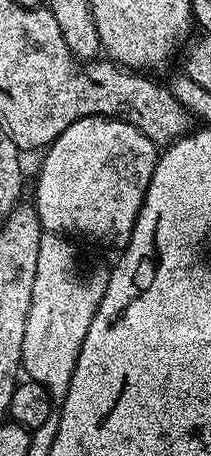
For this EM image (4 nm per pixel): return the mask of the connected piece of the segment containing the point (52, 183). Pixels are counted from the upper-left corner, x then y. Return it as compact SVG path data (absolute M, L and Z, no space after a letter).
M83 117L58 139L47 146L40 165L40 174L36 177L36 214L42 227L49 233L67 235L69 238L85 237L88 241L97 241L100 245L113 245L116 251L123 250L128 244L134 223L144 205L144 196L150 187L154 167L158 156L158 147L138 127L115 117Z

